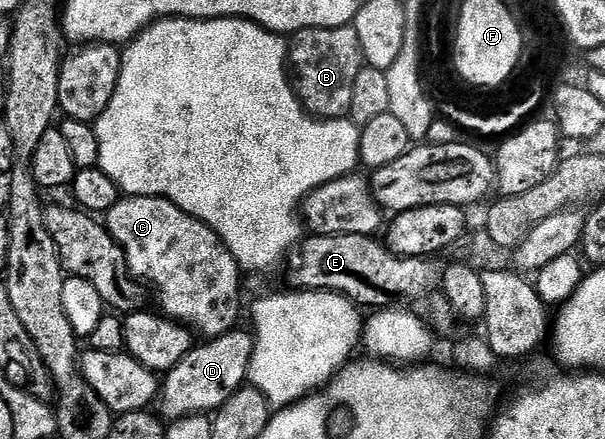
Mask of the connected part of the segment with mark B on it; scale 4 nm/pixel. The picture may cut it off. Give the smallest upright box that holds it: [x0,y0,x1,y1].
[288,25,364,119]

